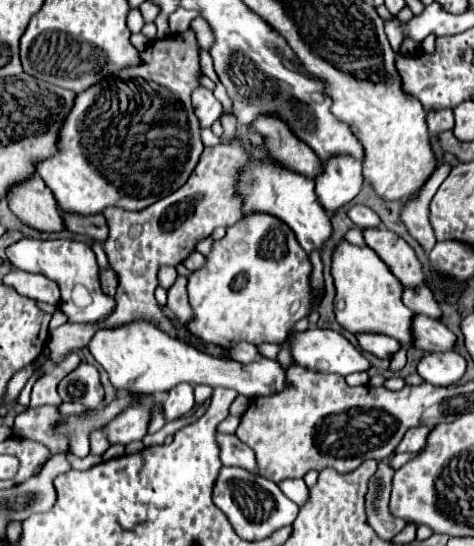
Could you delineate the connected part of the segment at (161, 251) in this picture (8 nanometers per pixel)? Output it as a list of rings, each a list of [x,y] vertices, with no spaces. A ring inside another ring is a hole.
[[[217,145],[205,149],[199,165],[191,173],[191,179],[175,193],[163,197],[143,211],[121,211],[119,207],[109,207],[103,217],[109,225],[109,237],[103,243],[103,251],[109,259],[111,269],[117,273],[117,309],[115,313],[99,325],[65,323],[49,333],[51,361],[59,363],[69,351],[85,347],[99,327],[117,327],[135,319],[145,319],[155,323],[159,329],[177,337],[171,321],[161,313],[153,291],[157,283],[157,271],[163,265],[177,265],[193,253],[195,245],[209,237],[217,227],[231,227],[241,215],[241,197],[235,193],[235,183],[239,171],[249,165],[249,155],[239,145]]]

